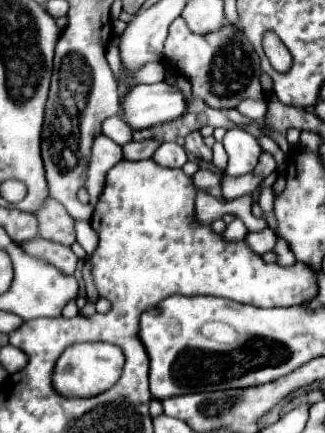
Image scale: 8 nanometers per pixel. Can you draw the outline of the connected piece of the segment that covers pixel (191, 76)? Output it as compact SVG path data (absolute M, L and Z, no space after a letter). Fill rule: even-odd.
M178 16L164 42L164 60L170 70L184 74L194 90L194 96L202 98L208 106L228 110L236 108L244 98L262 98L260 88L260 58L256 56L252 42L244 36L240 24L224 24L220 32L200 36L192 32L182 16Z

